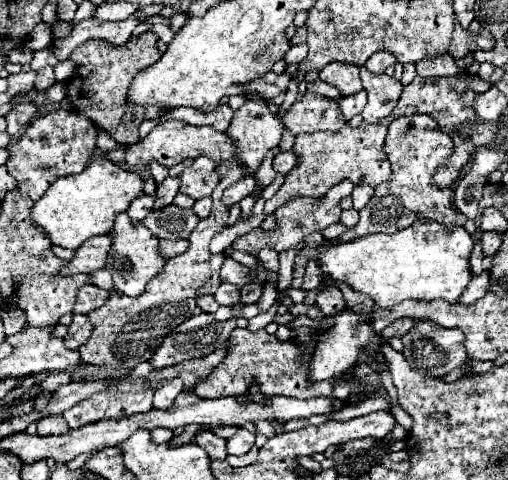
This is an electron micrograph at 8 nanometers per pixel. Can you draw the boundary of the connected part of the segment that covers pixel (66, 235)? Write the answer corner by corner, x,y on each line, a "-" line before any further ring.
95,158
81,174
71,174
55,180
51,188
35,202
31,220
35,226
43,228
51,242
77,250
87,238
107,234
113,228
115,214
125,212
137,196
143,194
143,180
135,172
127,172
107,158

